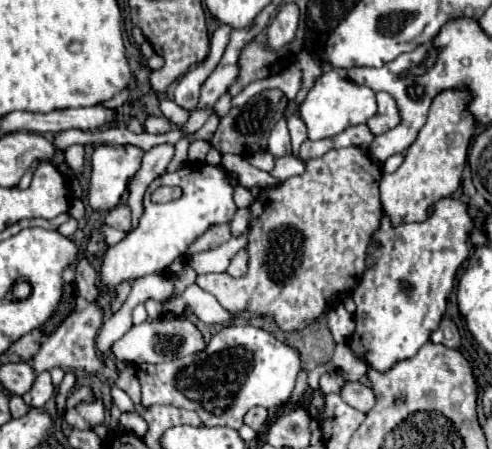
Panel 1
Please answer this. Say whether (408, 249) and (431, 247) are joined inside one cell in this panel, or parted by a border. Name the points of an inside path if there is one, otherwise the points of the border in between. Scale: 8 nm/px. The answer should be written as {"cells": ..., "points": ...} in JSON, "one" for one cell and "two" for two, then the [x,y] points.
{"cells":"one","points":[[419,243]]}

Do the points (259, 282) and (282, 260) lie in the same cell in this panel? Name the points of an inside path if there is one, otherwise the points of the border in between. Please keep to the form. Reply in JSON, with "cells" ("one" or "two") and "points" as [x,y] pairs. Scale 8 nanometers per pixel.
{"cells":"one","points":[[261,276]]}

